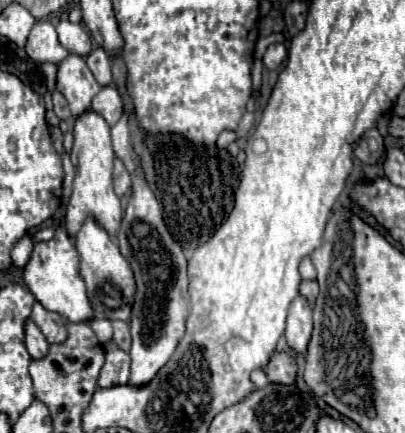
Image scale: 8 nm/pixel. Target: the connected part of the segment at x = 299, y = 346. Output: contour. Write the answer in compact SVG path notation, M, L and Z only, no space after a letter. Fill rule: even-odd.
M298 294L296 300L290 304L286 318L286 342L290 350L306 354L310 334L312 334L312 308L304 300L304 296Z

